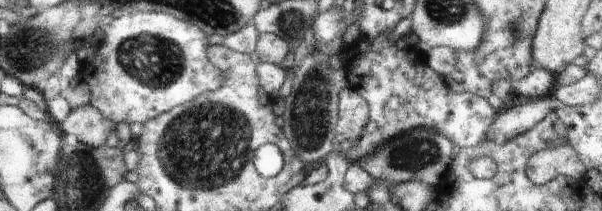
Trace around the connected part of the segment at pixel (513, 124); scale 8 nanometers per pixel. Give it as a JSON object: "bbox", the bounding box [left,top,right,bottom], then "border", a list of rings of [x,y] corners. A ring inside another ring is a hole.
{"bbox":[486,97,559,144],"border":[[[553,97],[532,98],[524,104],[510,106],[498,111],[497,118],[490,126],[486,141],[505,144],[510,138],[519,136],[538,125],[548,114],[559,108],[559,101]]]}

